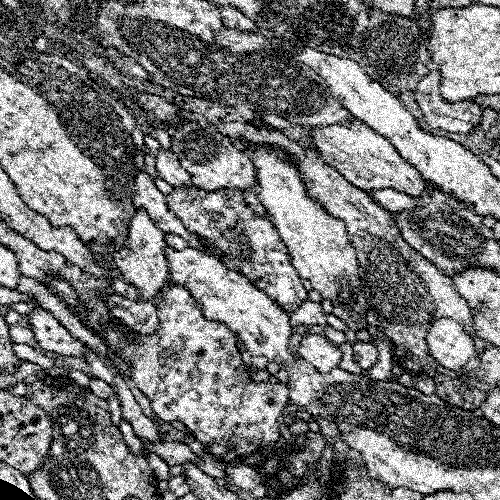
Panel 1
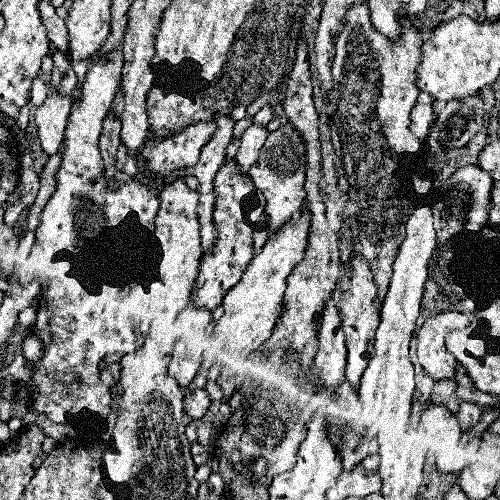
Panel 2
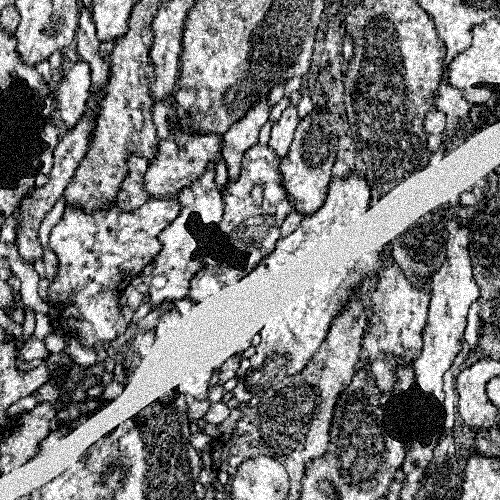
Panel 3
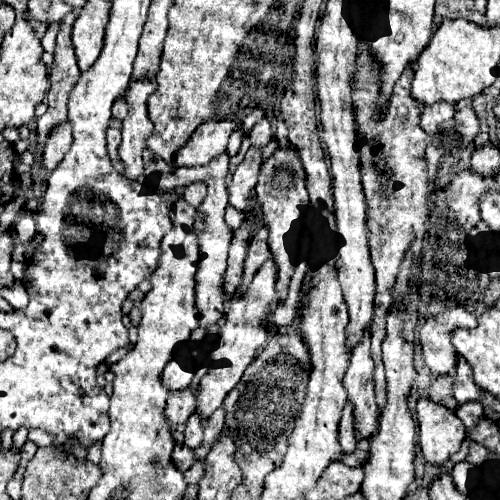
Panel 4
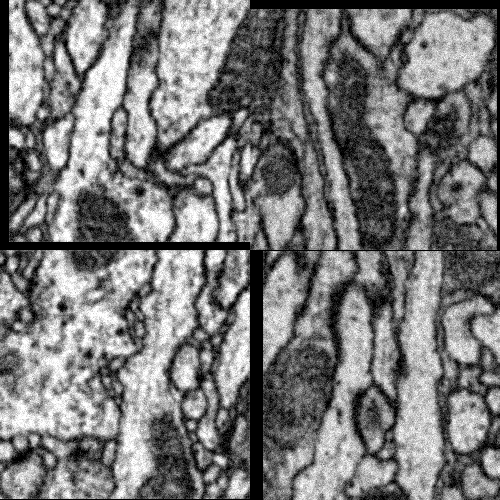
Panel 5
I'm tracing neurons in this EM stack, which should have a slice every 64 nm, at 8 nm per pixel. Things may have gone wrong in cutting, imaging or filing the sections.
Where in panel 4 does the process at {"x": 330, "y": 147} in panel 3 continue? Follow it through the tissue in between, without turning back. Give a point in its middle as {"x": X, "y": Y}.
{"x": 282, "y": 192}

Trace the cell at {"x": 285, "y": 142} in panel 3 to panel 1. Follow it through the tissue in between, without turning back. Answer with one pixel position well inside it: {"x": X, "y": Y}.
{"x": 169, "y": 168}

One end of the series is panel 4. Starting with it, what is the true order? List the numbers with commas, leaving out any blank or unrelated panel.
4, 5, 2, 1, 3

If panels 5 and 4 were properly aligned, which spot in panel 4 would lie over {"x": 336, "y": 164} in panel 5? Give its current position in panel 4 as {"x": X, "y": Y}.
{"x": 346, "y": 162}

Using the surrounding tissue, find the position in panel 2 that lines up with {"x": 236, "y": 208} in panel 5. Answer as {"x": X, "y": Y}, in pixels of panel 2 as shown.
{"x": 222, "y": 212}

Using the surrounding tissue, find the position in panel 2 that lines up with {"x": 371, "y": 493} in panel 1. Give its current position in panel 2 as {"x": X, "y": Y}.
{"x": 82, "y": 472}

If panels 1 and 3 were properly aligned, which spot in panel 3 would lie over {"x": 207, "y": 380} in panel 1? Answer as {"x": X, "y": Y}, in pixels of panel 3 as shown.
{"x": 102, "y": 261}

